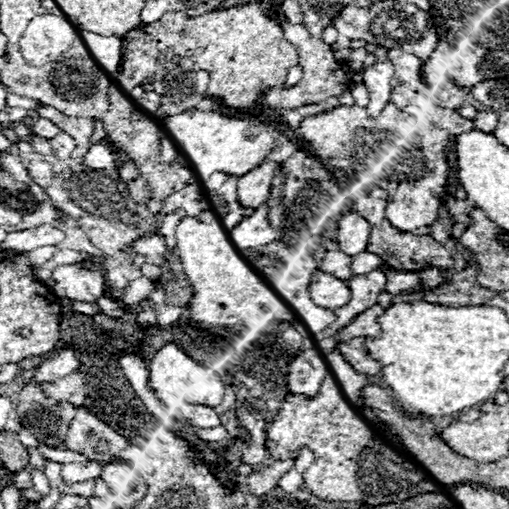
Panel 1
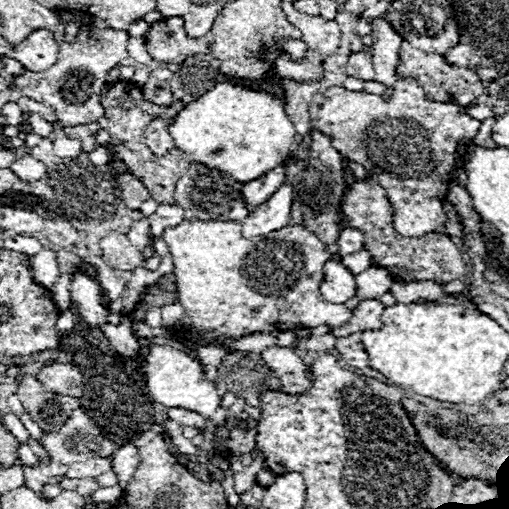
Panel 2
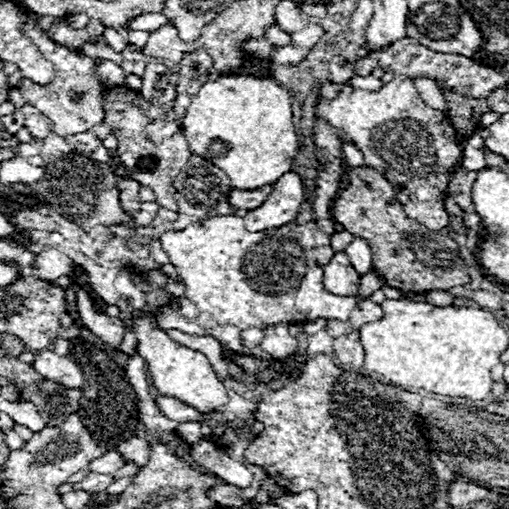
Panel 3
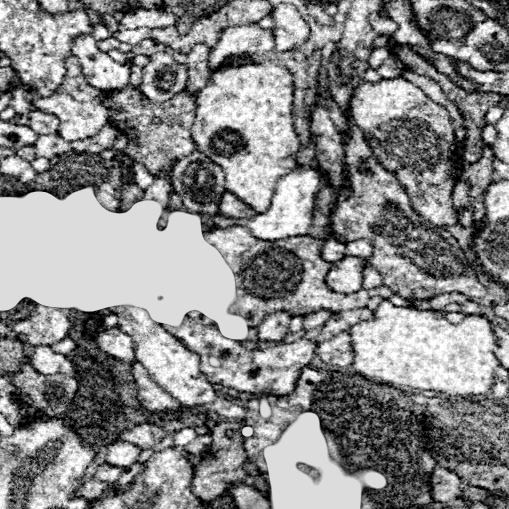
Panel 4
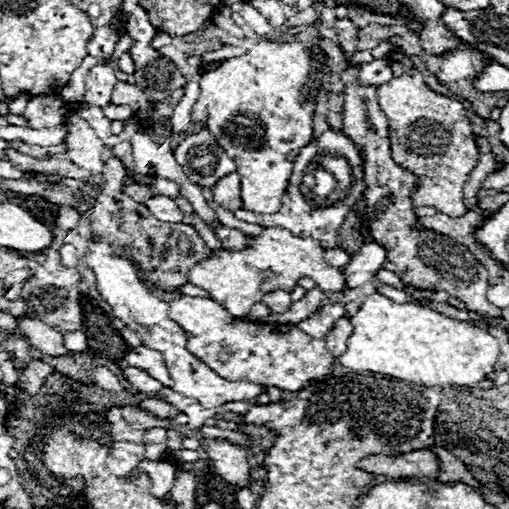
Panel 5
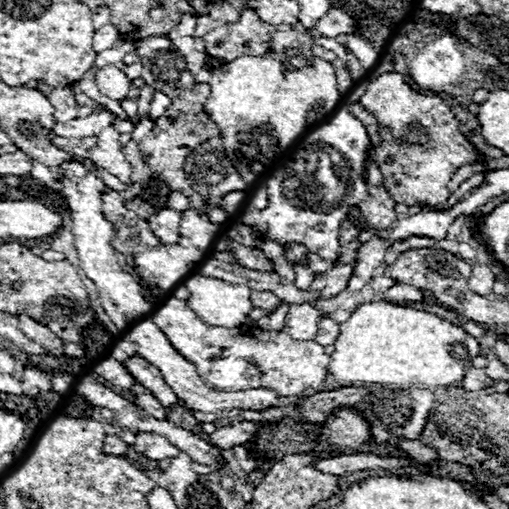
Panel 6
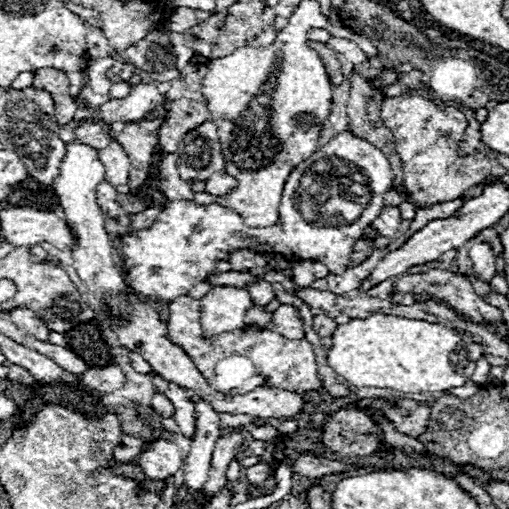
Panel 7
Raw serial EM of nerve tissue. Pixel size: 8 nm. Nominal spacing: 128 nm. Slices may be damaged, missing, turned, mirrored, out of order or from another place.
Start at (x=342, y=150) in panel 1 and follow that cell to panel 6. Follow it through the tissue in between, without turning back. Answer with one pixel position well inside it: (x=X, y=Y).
(x=421, y=144)

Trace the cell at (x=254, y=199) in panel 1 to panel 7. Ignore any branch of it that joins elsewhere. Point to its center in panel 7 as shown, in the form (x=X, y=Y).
(x=220, y=184)

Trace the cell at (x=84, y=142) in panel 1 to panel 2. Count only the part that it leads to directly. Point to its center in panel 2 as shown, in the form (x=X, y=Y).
(x=87, y=134)

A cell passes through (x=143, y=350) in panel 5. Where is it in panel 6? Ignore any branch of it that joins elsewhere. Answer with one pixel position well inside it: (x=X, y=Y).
(x=146, y=373)

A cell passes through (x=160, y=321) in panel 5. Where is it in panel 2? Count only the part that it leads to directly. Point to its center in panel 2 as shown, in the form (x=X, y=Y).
(x=174, y=379)

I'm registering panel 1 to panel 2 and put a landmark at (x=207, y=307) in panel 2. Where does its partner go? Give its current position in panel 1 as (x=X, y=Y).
(x=213, y=303)

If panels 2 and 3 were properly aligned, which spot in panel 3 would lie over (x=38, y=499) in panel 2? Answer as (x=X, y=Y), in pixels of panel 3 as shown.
(x=38, y=504)

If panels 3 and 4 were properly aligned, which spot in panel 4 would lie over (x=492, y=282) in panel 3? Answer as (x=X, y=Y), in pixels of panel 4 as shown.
(x=494, y=282)

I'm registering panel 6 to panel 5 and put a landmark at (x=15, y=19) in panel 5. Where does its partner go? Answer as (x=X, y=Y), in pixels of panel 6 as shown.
(x=23, y=15)

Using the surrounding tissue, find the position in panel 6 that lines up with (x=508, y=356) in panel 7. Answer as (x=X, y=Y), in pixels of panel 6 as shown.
(x=504, y=347)

